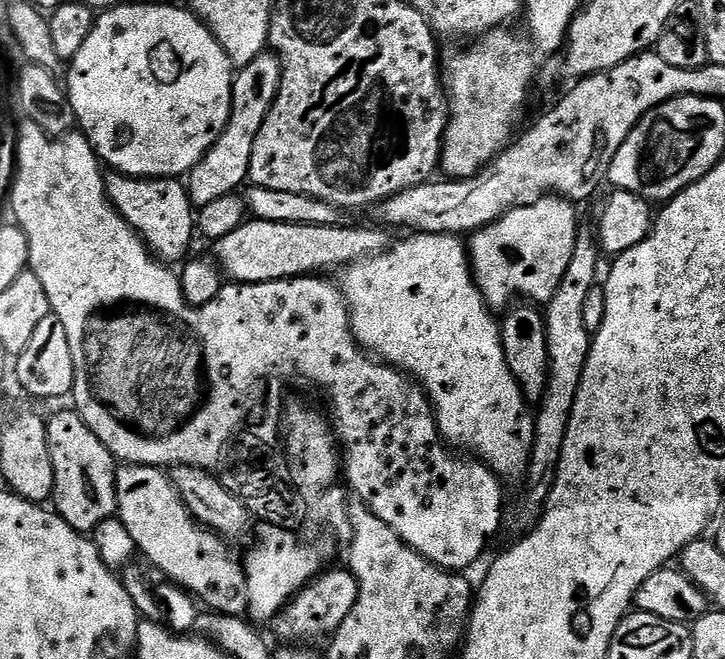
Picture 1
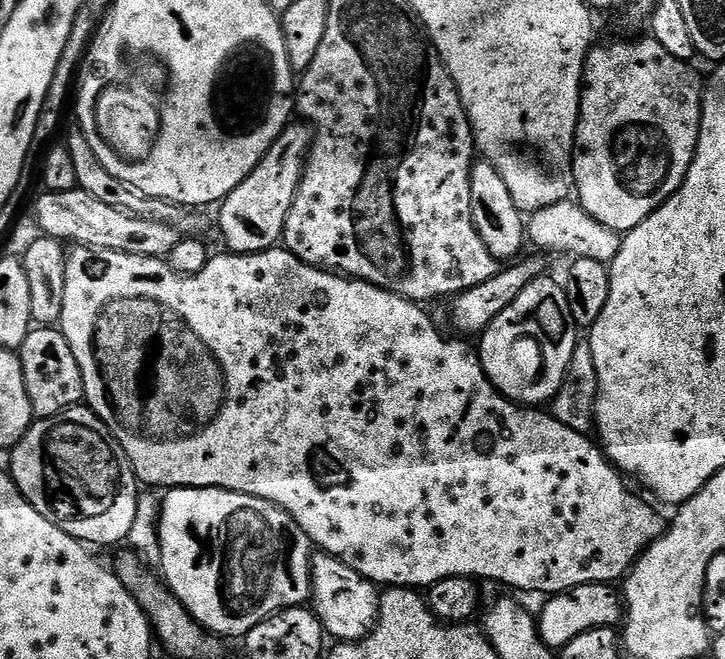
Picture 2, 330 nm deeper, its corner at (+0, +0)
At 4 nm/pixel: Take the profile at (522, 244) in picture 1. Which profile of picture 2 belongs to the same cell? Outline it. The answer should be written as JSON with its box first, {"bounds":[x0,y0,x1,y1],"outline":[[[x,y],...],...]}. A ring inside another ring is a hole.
{"bounds":[478,274,578,406],"outline":[[[545,274],[530,282],[530,286],[521,290],[518,298],[514,298],[514,302],[510,302],[510,306],[506,306],[506,310],[502,310],[502,314],[498,314],[498,318],[494,318],[494,322],[490,322],[488,329],[479,337],[478,355],[488,379],[509,400],[525,406],[544,406],[555,400],[558,390],[564,384],[578,343],[578,329],[572,323],[566,294],[560,280],[551,280],[550,276]]]}

